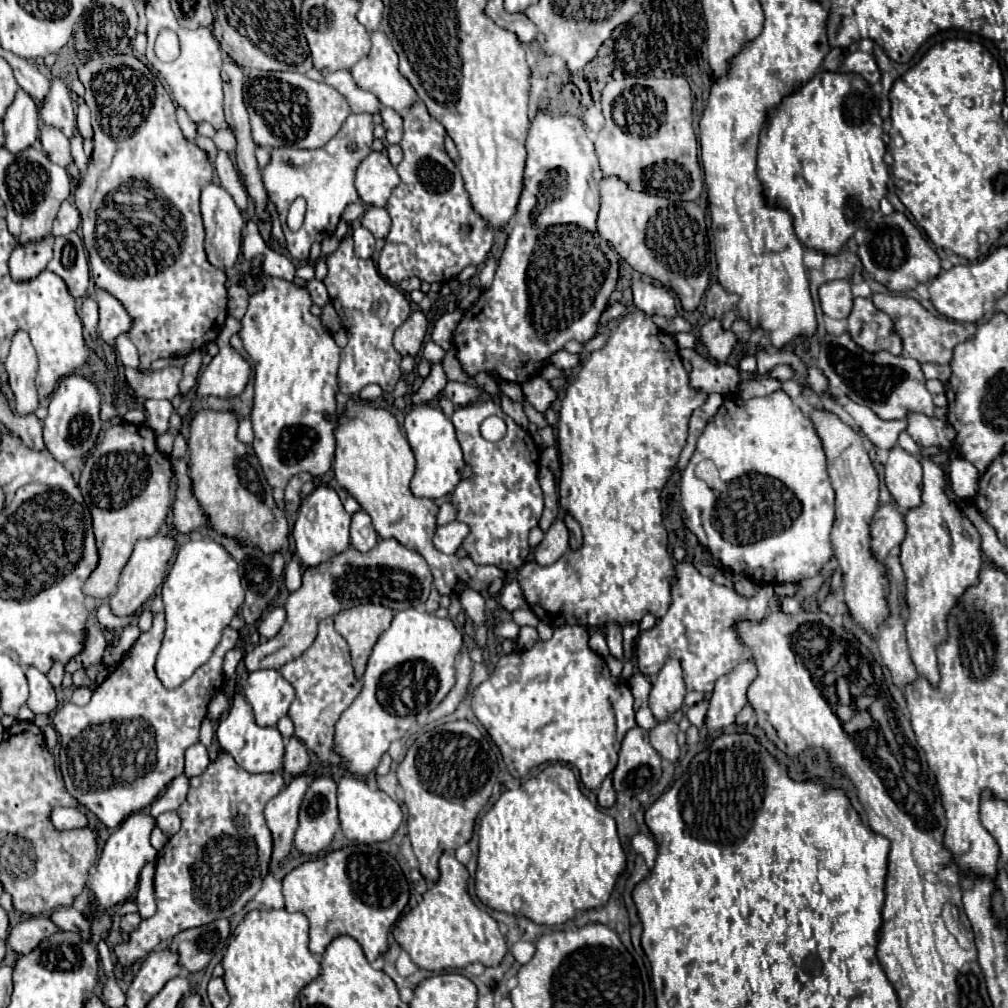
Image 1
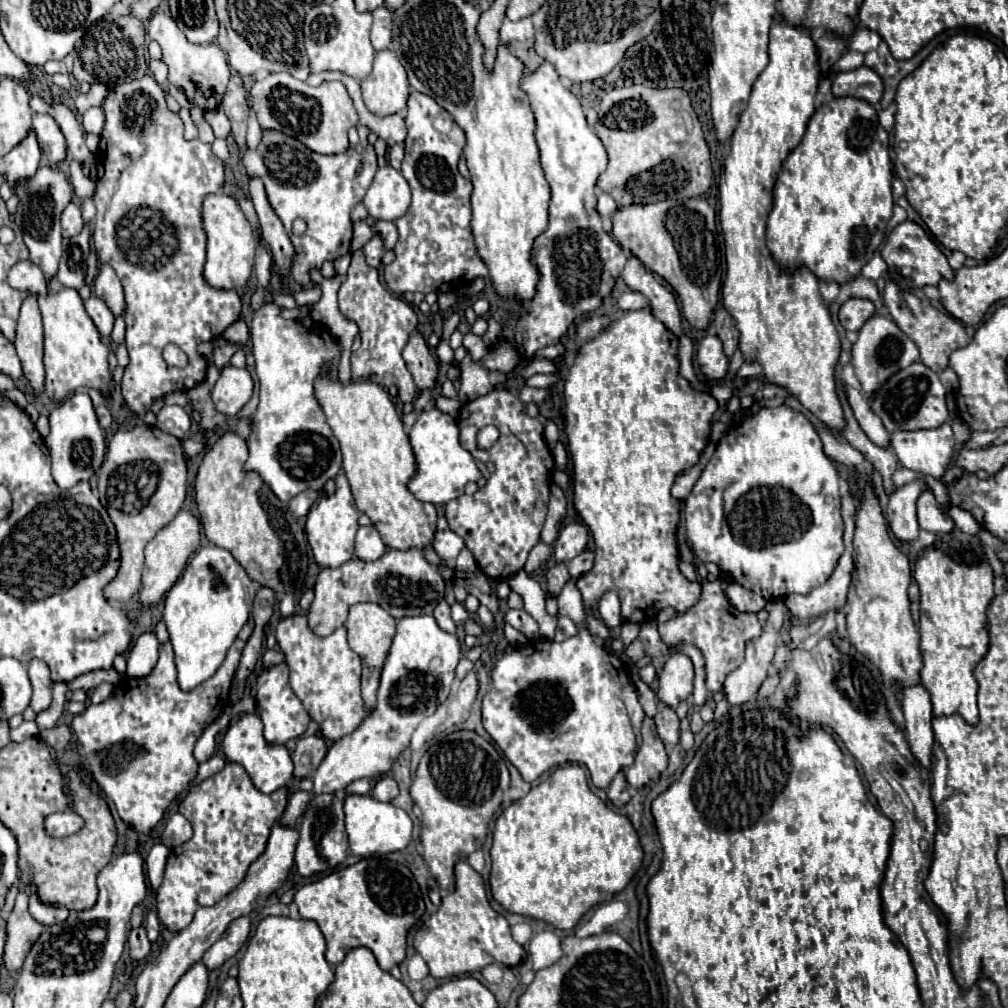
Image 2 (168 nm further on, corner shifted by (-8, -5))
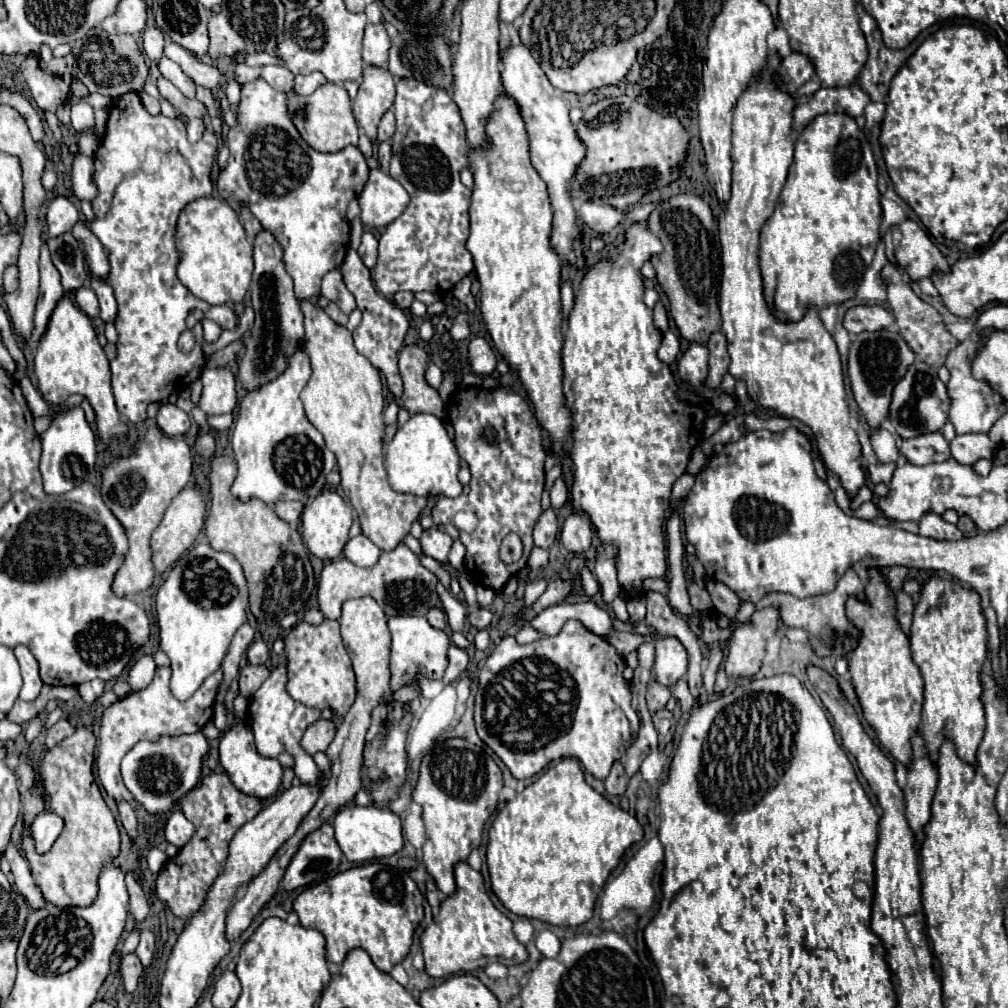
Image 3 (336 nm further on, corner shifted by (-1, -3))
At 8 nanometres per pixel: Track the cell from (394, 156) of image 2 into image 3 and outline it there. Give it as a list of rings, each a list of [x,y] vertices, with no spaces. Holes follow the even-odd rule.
[[[390,142],[378,144],[378,162],[380,162],[380,168],[386,172],[388,164],[390,164]]]

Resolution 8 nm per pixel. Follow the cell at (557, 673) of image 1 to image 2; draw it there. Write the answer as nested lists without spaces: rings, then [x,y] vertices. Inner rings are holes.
[[[581,630],[563,642],[539,640],[535,644],[527,644],[523,650],[513,650],[505,654],[495,664],[493,688],[483,698],[483,726],[489,732],[489,736],[499,744],[499,748],[505,752],[507,760],[521,772],[525,782],[537,780],[551,766],[577,762],[587,766],[591,782],[597,788],[607,788],[621,768],[631,766],[637,748],[635,734],[639,734],[645,714],[635,691],[634,694],[630,694],[624,690],[623,696],[625,686],[619,680],[621,674],[617,672],[613,662],[617,660],[605,648],[605,642],[599,636]]]

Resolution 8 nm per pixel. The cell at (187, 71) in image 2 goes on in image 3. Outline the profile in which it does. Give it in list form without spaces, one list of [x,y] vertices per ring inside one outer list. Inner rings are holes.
[[[146,28],[142,34],[142,42],[144,42],[144,52],[150,60],[158,62],[162,58],[162,50],[164,50],[164,34],[158,28]]]

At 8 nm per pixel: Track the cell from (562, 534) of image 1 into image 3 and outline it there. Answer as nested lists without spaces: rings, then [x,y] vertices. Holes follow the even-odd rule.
[[[572,514],[566,518],[562,532],[560,532],[560,542],[566,550],[574,554],[582,554],[592,546],[592,522],[588,516],[582,514]]]

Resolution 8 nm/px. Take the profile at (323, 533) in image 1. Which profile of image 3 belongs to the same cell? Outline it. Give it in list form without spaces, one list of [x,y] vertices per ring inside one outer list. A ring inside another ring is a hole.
[[[322,490],[320,496],[310,500],[302,510],[302,538],[308,550],[320,560],[334,560],[342,554],[344,544],[348,542],[348,532],[354,520],[352,506],[336,492],[336,490]]]

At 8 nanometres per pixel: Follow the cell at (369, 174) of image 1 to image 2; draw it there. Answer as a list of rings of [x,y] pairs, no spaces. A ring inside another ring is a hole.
[[[381,166],[363,198],[363,204],[375,220],[397,220],[405,216],[411,204],[409,184],[393,166]]]

